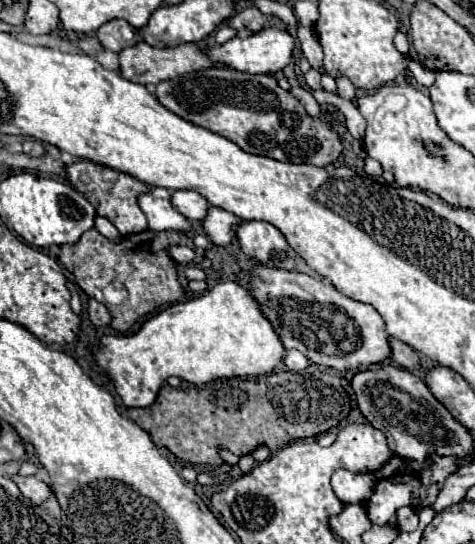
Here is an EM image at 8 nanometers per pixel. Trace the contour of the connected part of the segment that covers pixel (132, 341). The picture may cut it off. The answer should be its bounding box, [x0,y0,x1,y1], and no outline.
[93,281,285,407]

